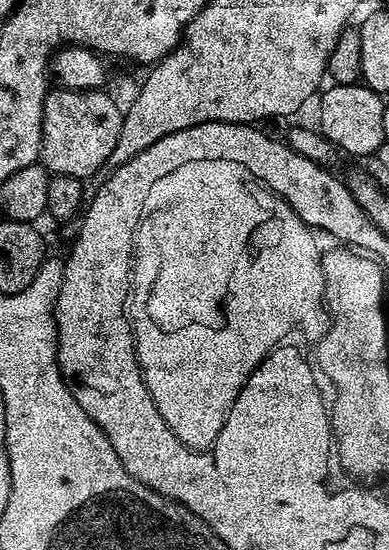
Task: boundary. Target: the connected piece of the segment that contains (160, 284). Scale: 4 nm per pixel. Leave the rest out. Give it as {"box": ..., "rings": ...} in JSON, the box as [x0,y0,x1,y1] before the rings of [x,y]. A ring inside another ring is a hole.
{"box":[131,160,325,444],"rings":[[[191,160],[191,164],[183,164],[170,174],[164,174],[155,184],[151,184],[151,192],[147,192],[145,207],[141,219],[137,222],[137,233],[133,235],[133,268],[131,271],[131,325],[133,327],[133,347],[137,350],[137,363],[141,365],[141,376],[144,378],[151,396],[155,400],[155,408],[159,408],[159,416],[175,432],[177,439],[186,444],[205,442],[212,444],[219,436],[239,392],[243,388],[247,375],[255,372],[265,357],[282,345],[293,334],[293,314],[305,314],[309,306],[320,303],[325,297],[325,280],[318,269],[318,262],[313,248],[313,237],[306,233],[300,221],[294,217],[291,207],[280,195],[274,193],[254,177],[253,172],[242,168],[241,174],[233,174],[233,170],[217,170],[217,160]],[[257,190],[261,190],[261,222],[253,218],[253,198],[257,198]]]}

